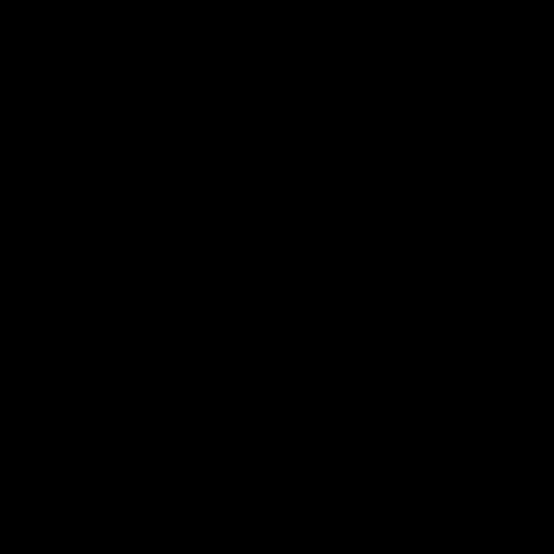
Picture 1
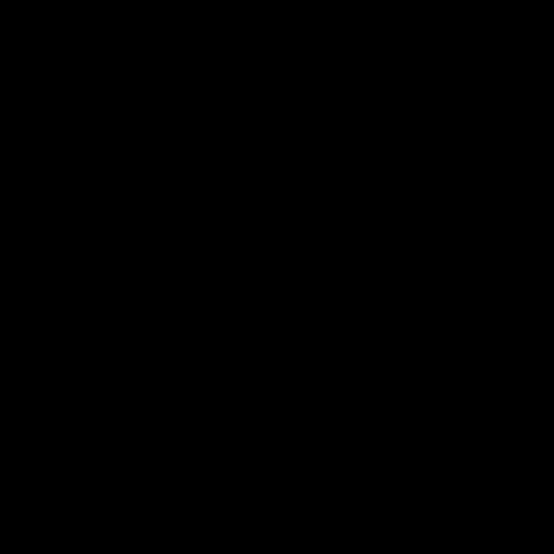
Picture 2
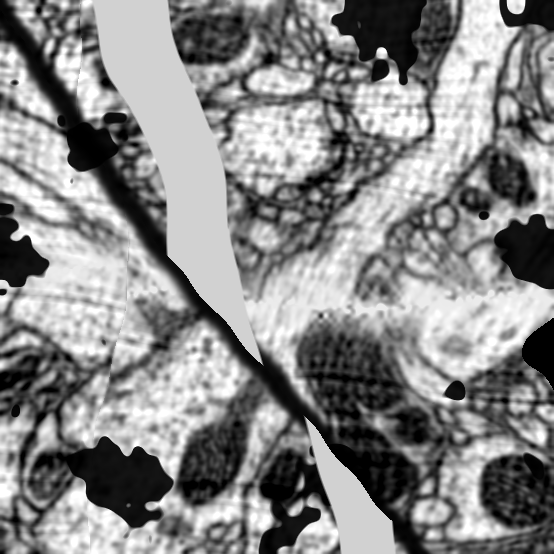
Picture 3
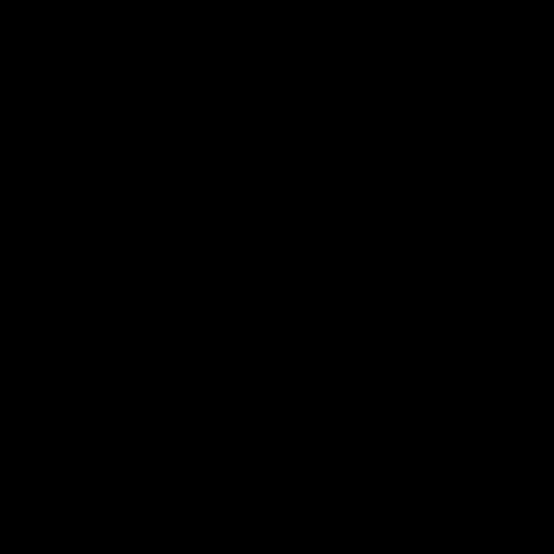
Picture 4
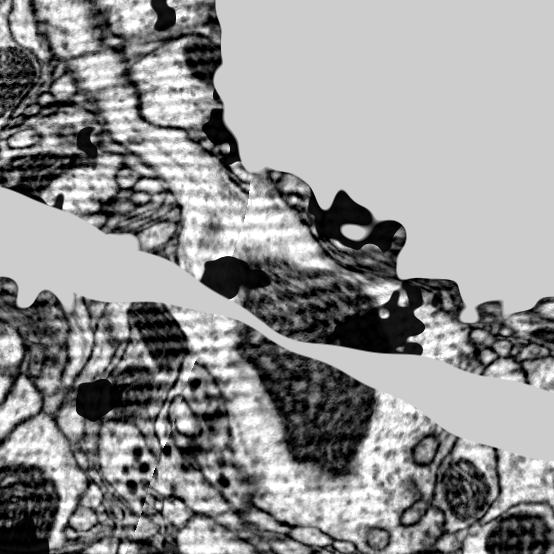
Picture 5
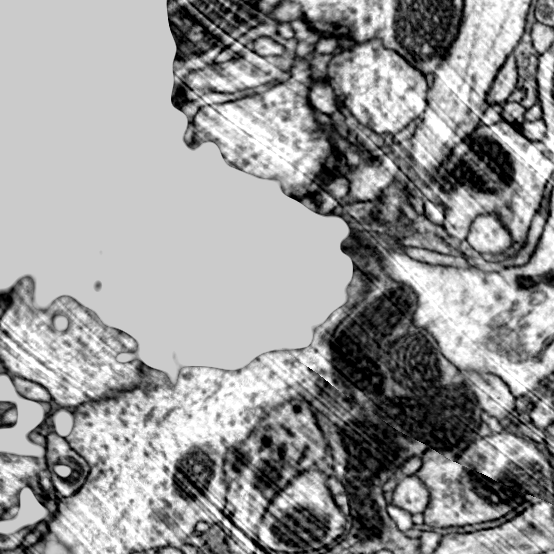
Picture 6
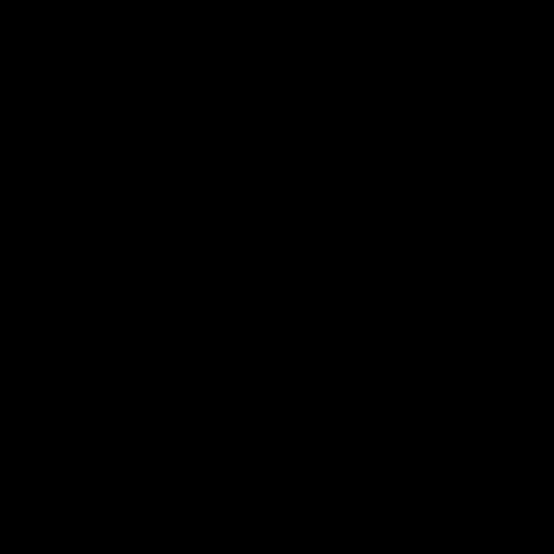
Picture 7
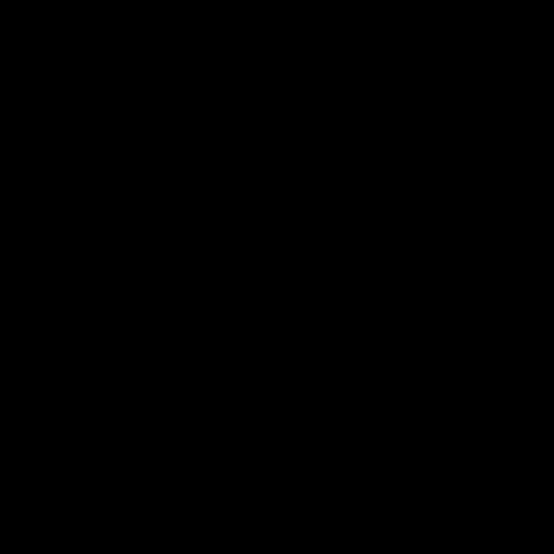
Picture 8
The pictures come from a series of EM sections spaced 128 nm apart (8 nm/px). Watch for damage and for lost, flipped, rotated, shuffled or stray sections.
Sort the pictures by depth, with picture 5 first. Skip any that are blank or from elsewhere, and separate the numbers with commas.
5, 3, 6

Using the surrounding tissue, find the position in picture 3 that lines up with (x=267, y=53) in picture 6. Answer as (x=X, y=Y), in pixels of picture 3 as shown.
(x=291, y=69)

